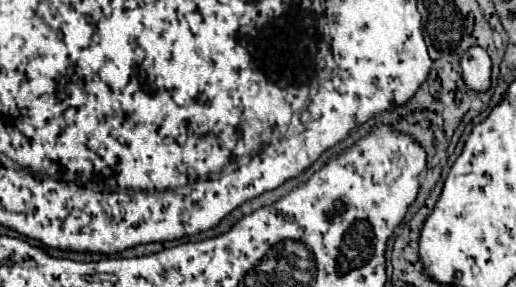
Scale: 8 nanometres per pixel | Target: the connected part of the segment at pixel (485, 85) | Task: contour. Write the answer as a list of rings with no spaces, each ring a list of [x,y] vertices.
[[[472,46],[462,56],[462,78],[474,92],[486,92],[490,88],[490,68],[490,56],[480,46]]]

